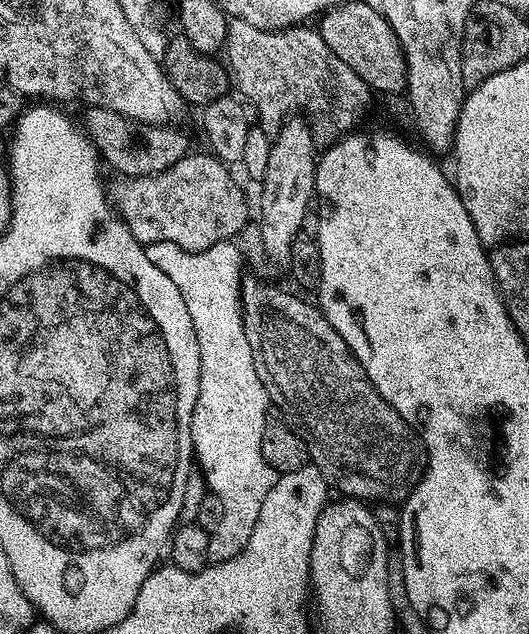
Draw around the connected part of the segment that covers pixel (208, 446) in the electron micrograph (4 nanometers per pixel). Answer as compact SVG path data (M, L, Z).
M231 240L219 241L203 251L183 249L169 241L155 241L147 246L148 258L158 271L166 271L174 279L174 287L182 291L186 311L190 311L190 323L194 323L194 335L198 339L200 356L200 390L192 416L192 452L198 469L204 472L207 492L224 501L224 519L228 529L229 550L239 551L250 539L250 531L258 521L262 499L276 482L278 473L262 455L263 427L268 417L270 398L268 388L262 383L254 350L246 339L246 331L240 314L240 253Z

